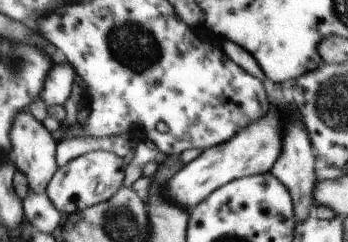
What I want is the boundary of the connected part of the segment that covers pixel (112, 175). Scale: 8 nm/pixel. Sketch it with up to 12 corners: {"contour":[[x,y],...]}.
{"contour":[[93,151],[57,171],[48,195],[63,215],[124,187],[125,160]]}

